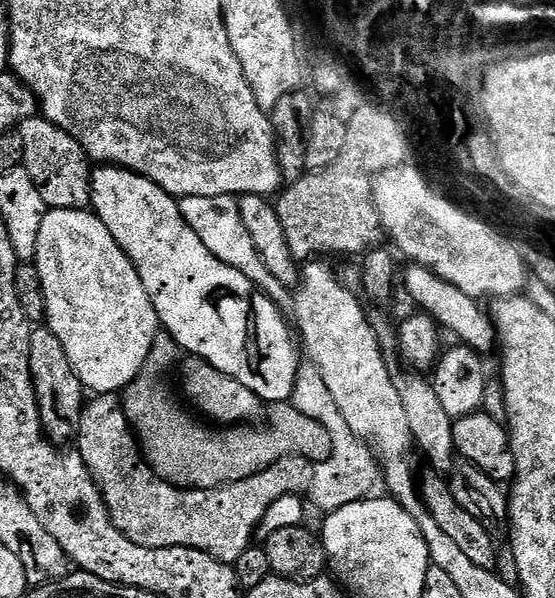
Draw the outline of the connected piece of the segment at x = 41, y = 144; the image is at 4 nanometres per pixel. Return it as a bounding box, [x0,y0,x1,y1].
[17,114,92,210]

